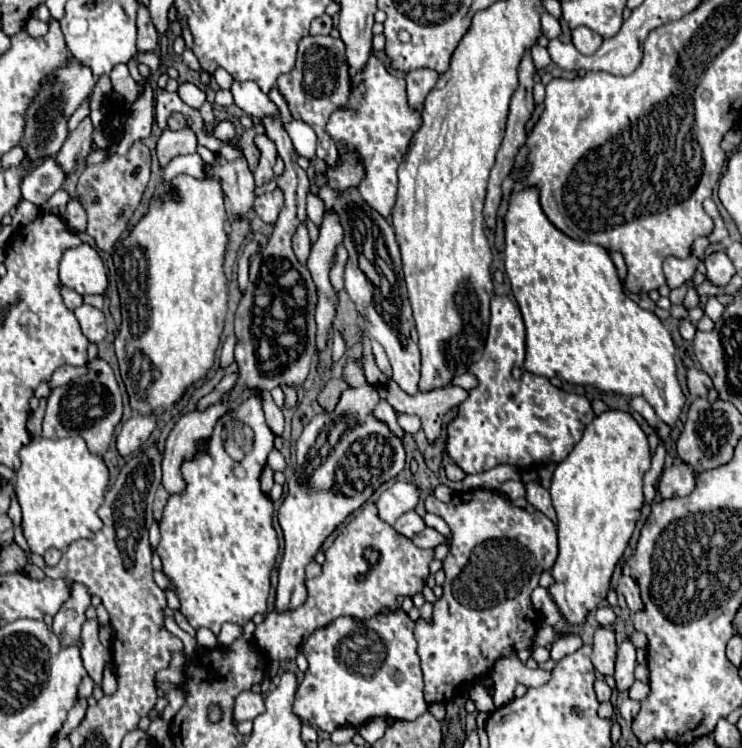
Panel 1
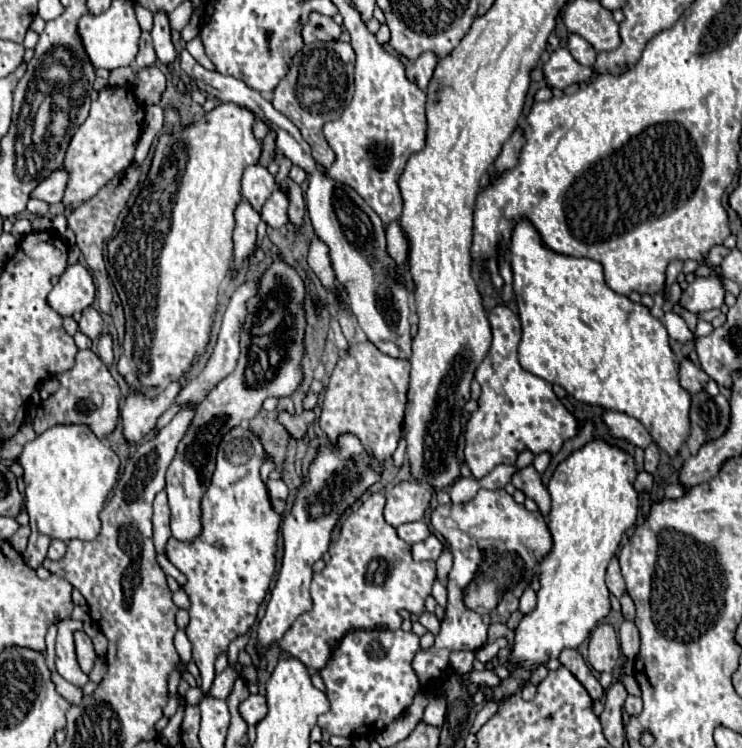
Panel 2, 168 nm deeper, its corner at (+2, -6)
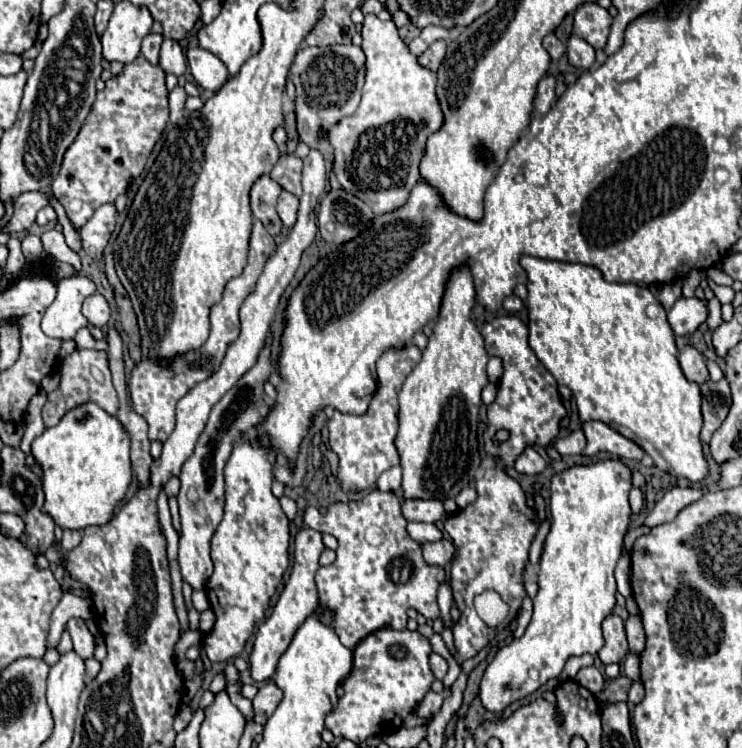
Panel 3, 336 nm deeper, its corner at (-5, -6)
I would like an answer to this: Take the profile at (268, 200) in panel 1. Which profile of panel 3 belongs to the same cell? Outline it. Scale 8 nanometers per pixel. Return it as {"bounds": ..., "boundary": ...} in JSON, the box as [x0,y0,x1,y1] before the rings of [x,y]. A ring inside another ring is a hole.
{"bounds":[276,190,298,228],"boundary":[[[282,190],[280,198],[278,198],[278,206],[276,206],[276,210],[278,210],[278,216],[280,216],[282,224],[284,224],[286,228],[290,228],[290,226],[296,222],[296,212],[298,212],[298,198],[296,198],[296,196],[292,196],[290,192]]]}

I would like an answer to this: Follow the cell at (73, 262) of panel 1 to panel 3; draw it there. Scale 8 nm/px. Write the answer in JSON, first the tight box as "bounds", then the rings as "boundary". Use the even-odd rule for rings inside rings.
{"bounds":[42,276,96,340],"boundary":[[[74,276],[58,282],[58,296],[42,318],[44,334],[60,340],[72,340],[76,332],[88,326],[80,308],[88,294],[96,292],[96,286],[86,276]]]}

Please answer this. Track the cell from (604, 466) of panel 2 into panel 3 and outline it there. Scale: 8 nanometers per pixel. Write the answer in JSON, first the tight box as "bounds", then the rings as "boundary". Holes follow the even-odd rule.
{"bounds":[480,460,632,712],"boundary":[[[604,460],[592,466],[574,466],[552,478],[552,528],[544,542],[544,552],[538,572],[538,594],[534,596],[534,614],[524,634],[512,644],[498,650],[480,682],[480,700],[488,712],[504,712],[506,706],[518,702],[548,680],[558,678],[570,656],[596,654],[604,646],[600,624],[616,604],[614,568],[622,556],[622,538],[630,524],[628,492],[632,488],[630,468],[620,460]]]}

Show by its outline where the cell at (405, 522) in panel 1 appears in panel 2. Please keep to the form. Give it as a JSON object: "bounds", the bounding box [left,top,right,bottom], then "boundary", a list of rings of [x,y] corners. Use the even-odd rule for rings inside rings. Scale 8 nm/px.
{"bounds":[397,522,429,544],"boundary":[[[409,522],[409,524],[401,524],[397,526],[397,534],[401,540],[409,542],[409,544],[415,544],[415,542],[421,542],[429,536],[429,530],[427,530],[427,524],[425,522]]]}

